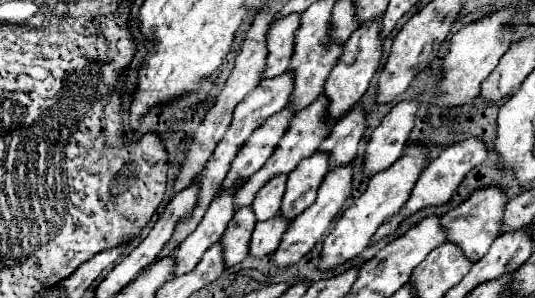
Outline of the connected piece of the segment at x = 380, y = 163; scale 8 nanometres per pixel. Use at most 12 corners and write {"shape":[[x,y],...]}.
{"shape":[[418,100],[398,102],[372,132],[364,156],[368,176],[404,152]]}

